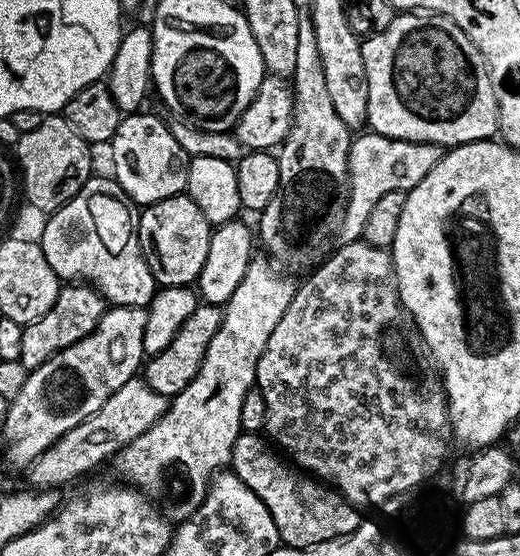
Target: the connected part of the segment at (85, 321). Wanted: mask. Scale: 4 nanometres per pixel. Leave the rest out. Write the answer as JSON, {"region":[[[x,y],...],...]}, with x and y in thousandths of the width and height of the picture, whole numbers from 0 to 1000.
{"region":[[[169,511],[119,513],[106,547],[98,547],[98,561],[90,561],[90,568],[83,568],[48,588],[40,653],[58,667],[75,662],[75,655],[83,655],[121,626],[169,604],[192,583],[204,556],[202,538],[177,514]]]}

